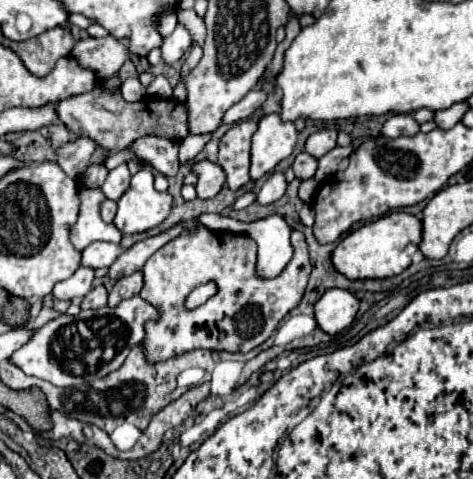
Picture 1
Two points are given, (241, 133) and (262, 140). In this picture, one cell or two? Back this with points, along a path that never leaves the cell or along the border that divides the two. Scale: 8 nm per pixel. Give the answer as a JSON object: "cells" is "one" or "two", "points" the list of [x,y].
{"cells":"two","points":[[251,181],[249,175],[249,171],[251,168],[251,139],[252,136],[256,133],[256,130],[258,130],[259,120]]}

